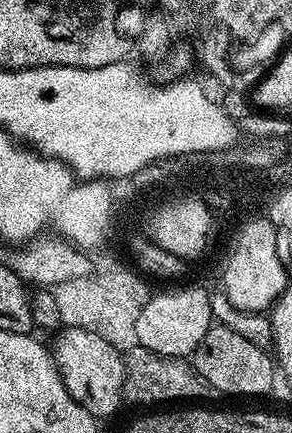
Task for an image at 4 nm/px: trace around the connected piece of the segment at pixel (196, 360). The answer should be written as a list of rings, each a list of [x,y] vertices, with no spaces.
[[[214,324],[203,335],[199,347],[191,355],[191,364],[196,369],[197,374],[218,393],[230,393],[233,397],[261,397],[273,385],[273,373],[275,377],[275,361],[266,350],[261,349],[251,339],[243,339],[236,331],[231,331],[231,327]]]

